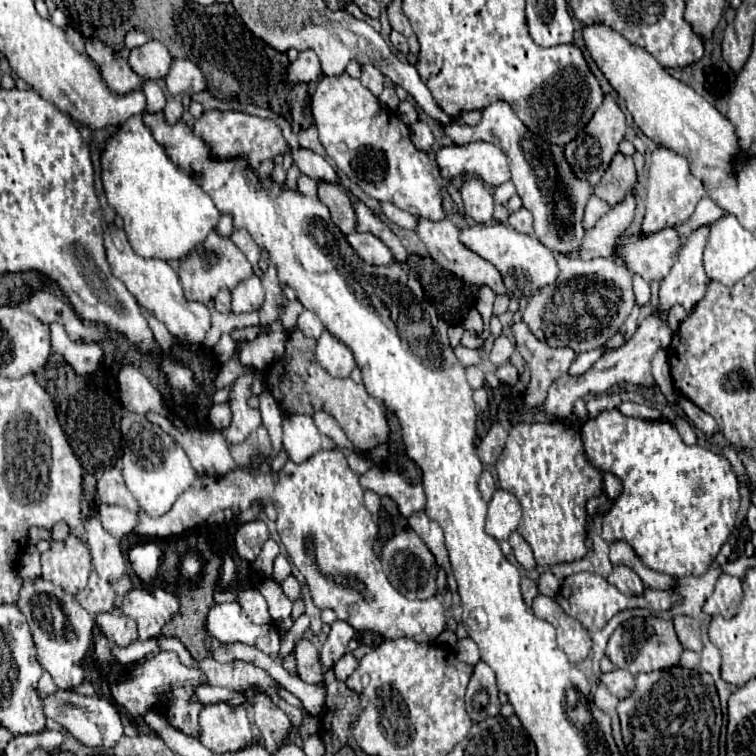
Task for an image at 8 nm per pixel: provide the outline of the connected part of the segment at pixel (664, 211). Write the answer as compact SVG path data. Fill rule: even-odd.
M658 148L652 154L652 162L650 162L650 176L648 176L648 198L646 198L646 214L642 220L642 232L644 234L654 234L662 228L668 226L678 226L682 222L686 222L698 200L706 194L702 182L698 178L692 176L688 160L678 156L676 152L668 150L668 148Z

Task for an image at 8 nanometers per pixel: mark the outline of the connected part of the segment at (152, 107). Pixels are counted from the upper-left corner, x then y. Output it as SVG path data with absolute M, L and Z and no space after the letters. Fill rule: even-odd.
M148 80L144 84L144 96L146 96L146 112L148 114L156 114L156 112L164 110L166 98L164 98L164 92L160 90L160 86L156 82Z

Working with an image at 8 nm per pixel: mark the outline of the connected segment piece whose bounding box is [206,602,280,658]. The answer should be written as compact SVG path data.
M224 602L212 606L206 618L206 630L218 642L242 642L258 648L270 658L276 658L280 650L278 628L274 624L258 626L250 622L238 602Z

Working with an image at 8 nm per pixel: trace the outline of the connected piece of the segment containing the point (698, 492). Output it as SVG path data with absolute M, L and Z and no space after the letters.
M604 410L596 418L590 418L580 428L586 458L600 472L612 472L622 482L622 492L614 500L612 508L602 516L602 538L606 540L606 524L614 540L628 542L642 564L656 572L672 576L700 576L704 574L722 544L732 534L740 494L738 480L730 462L698 444L688 446L682 442L678 430L668 420L644 420L624 416L620 410Z

